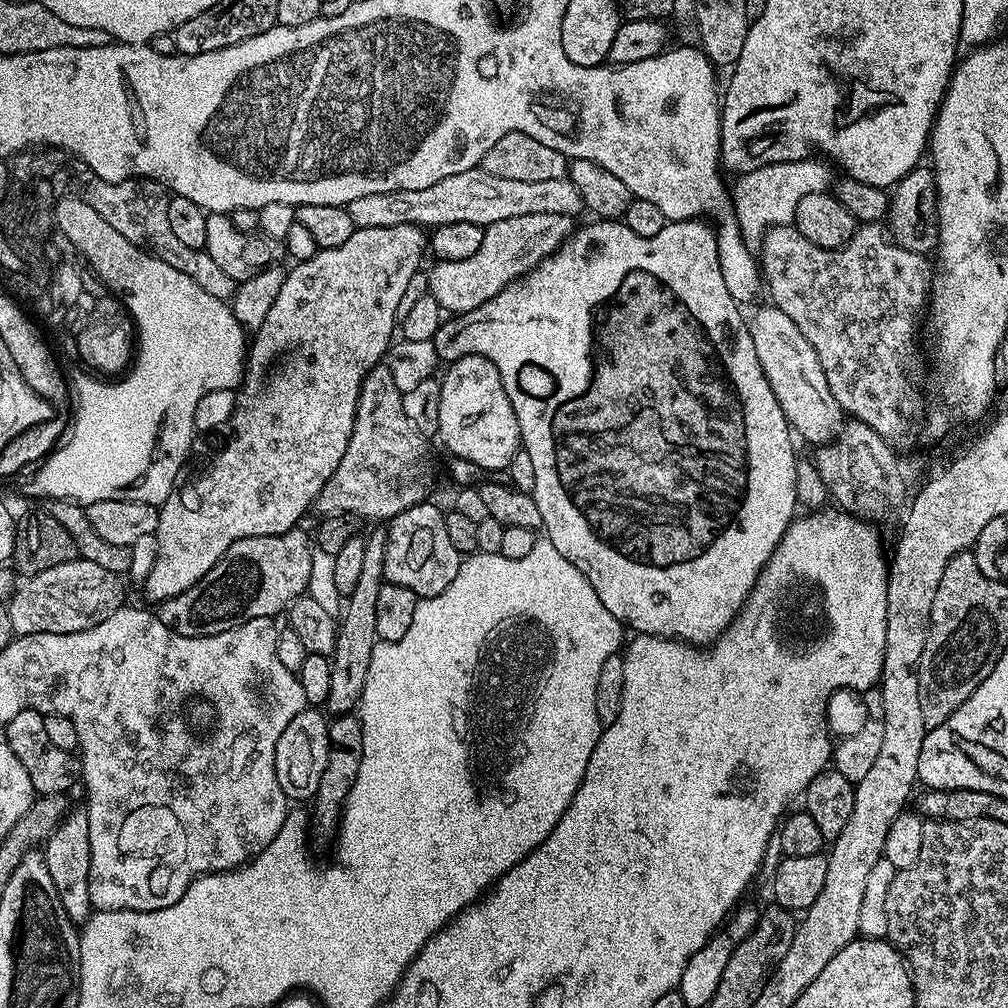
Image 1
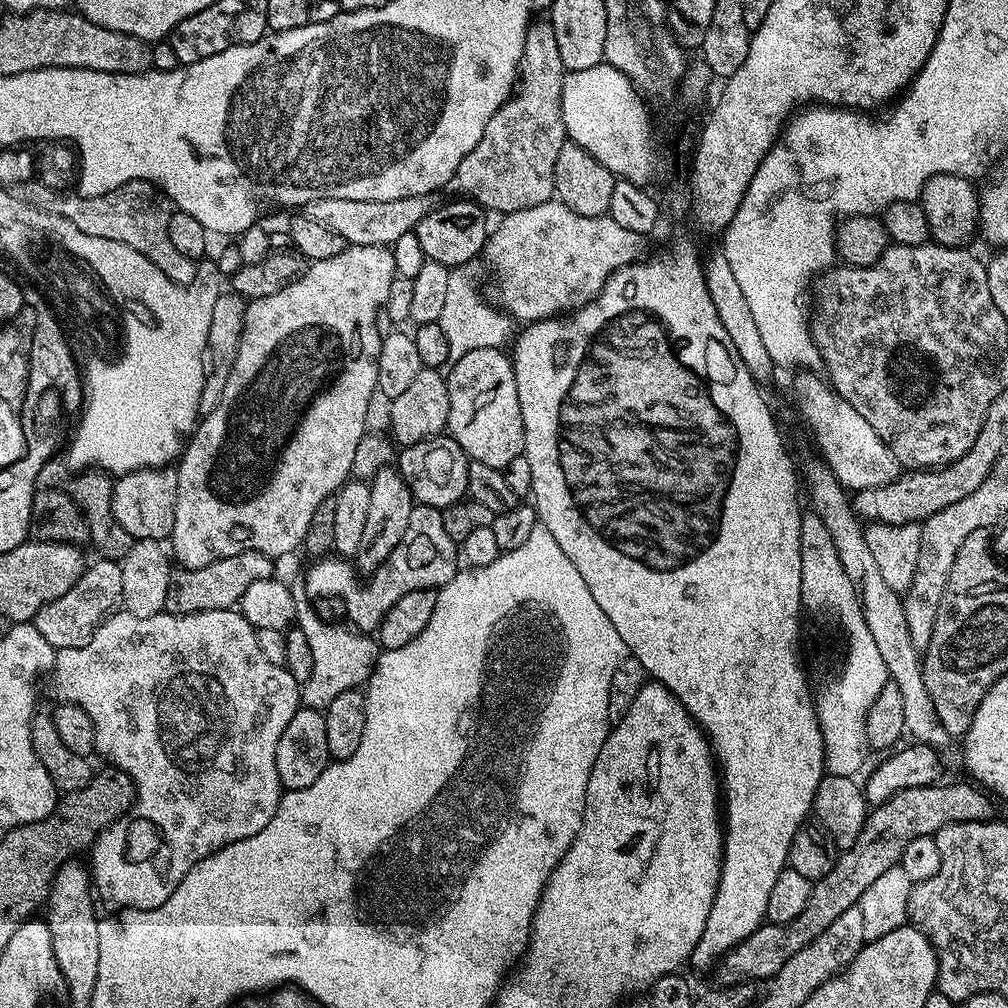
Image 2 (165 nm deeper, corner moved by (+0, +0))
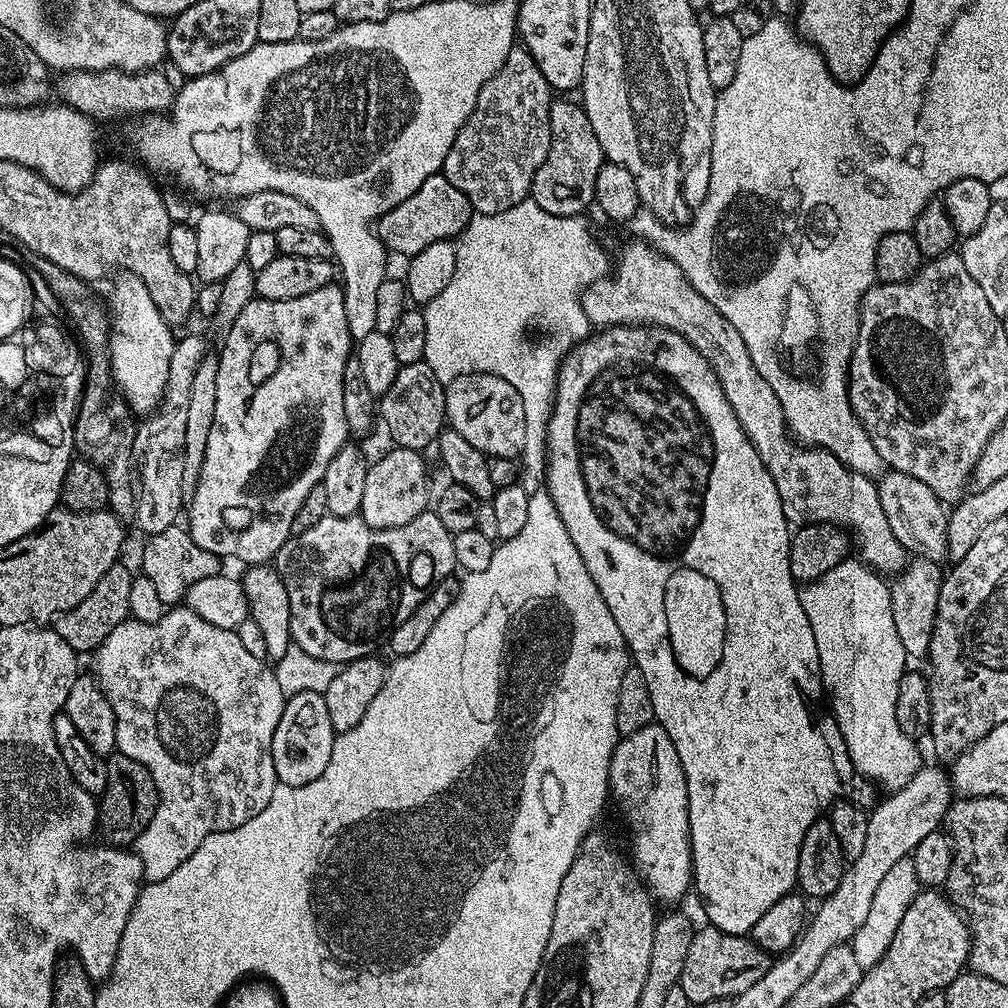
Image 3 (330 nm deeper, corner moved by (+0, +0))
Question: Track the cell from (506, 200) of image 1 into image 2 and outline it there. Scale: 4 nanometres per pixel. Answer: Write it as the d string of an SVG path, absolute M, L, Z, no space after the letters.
M431 195L411 196L410 198L390 198L389 200L359 200L358 198L318 198L314 202L306 205L306 215L314 218L314 222L321 223L322 226L329 227L330 230L342 234L346 242L354 246L394 246L402 234L412 232L426 218L426 214L431 212L434 201Z

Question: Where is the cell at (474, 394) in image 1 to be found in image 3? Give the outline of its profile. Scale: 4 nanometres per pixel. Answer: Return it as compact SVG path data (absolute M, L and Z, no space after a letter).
M471 372L465 376L460 376L457 380L452 380L446 385L444 393L446 398L446 420L470 446L475 446L477 450L482 450L484 455L491 458L494 456L519 457L524 451L526 442L526 410L522 410L522 398L518 398L518 390L510 386L500 376L486 374L485 372Z

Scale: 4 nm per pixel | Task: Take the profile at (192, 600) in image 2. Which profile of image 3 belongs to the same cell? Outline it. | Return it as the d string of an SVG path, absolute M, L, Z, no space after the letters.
M174 523L158 534L145 539L144 553L140 556L140 564L144 567L142 576L154 584L155 593L165 606L176 606L187 597L190 586L194 582L202 582L202 578L221 575L221 557L210 554L210 550L202 550L188 533L187 527Z

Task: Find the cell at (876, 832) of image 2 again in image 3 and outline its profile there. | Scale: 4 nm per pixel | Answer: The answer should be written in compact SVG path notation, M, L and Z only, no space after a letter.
M711 926L697 927L692 933L690 951L682 965L680 985L686 993L689 1005L698 1002L714 1002L741 996L766 970L770 970L773 957L764 952L747 935L735 936Z

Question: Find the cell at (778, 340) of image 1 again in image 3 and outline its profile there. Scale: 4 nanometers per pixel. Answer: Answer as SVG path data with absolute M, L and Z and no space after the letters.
M889 471L887 475L879 477L878 498L882 502L882 510L886 510L886 522L890 522L890 530L894 538L898 538L905 552L913 557L921 556L937 562L943 561L948 555L948 512L945 505L940 503L934 490L930 490L926 482L918 482L918 478L910 478L910 474L901 472Z

